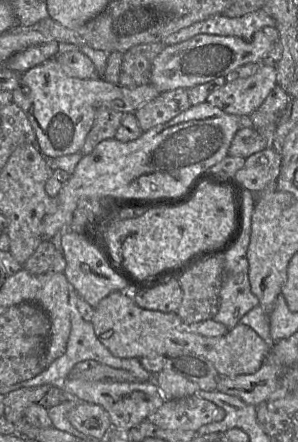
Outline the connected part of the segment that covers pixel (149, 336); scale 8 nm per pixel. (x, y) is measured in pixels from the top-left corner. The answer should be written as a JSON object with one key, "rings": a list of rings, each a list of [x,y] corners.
{"rings":[[[129,289],[125,290],[125,292],[112,292],[103,298],[94,308],[91,322],[99,341],[115,357],[141,358],[144,356],[165,355],[167,353],[194,352],[210,360],[220,376],[237,376],[255,373],[268,357],[274,344],[272,342],[266,342],[250,326],[241,323],[223,336],[207,337],[186,331],[183,329],[184,321],[176,312],[161,312],[141,308],[134,302]]]}

